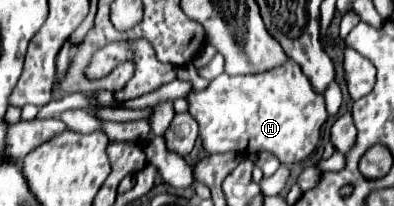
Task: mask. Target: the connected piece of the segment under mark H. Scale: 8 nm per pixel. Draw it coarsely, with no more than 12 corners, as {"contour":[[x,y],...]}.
{"contour":[[294,60],[186,100],[208,154],[294,164],[330,118]]}

